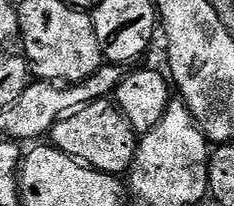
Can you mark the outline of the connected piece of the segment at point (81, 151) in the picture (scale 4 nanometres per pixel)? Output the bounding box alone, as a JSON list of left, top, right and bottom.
[49,99,137,177]

